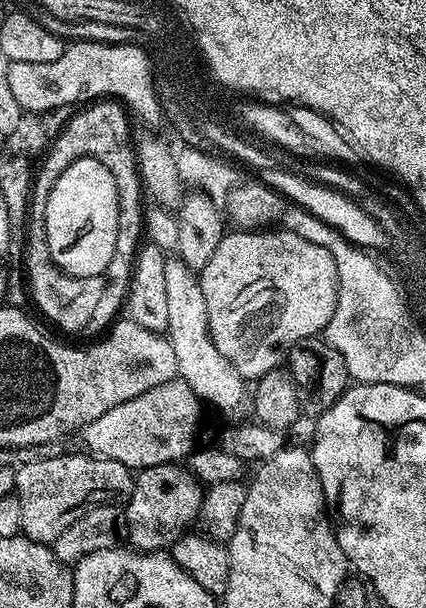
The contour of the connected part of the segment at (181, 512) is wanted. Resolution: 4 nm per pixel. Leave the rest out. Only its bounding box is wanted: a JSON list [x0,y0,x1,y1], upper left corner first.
[124,463,203,552]

